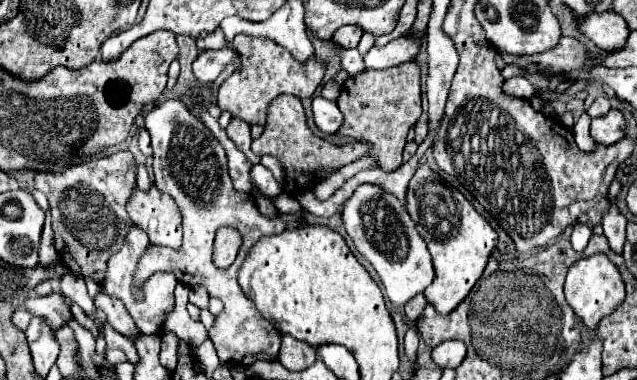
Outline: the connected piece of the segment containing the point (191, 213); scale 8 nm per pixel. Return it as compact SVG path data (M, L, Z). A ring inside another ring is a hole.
M167 100L155 108L151 108L145 116L145 128L153 142L153 172L155 172L155 188L163 194L169 194L183 216L183 246L179 250L149 246L139 268L135 272L135 284L141 284L151 272L163 270L175 274L175 278L189 286L201 284L207 288L209 296L219 298L225 304L225 310L217 316L215 326L209 330L209 336L215 344L219 360L229 360L237 364L251 364L255 360L277 360L279 352L279 332L275 326L261 316L255 308L255 302L249 300L239 288L237 274L241 264L245 262L249 250L263 236L275 236L285 230L285 222L277 218L261 216L255 198L245 192L237 192L227 174L227 156L223 146L213 138L209 128L193 116L181 100ZM235 224L235 228L243 236L243 246L235 264L227 270L219 270L213 266L211 248L215 240L215 232L221 226Z

